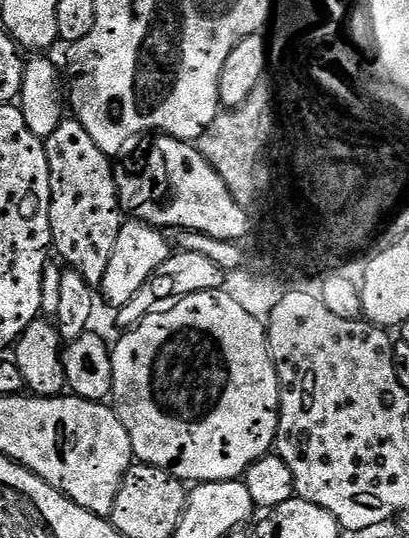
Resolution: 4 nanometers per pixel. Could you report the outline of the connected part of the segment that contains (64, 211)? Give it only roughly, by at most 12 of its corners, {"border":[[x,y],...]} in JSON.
{"border":[[76,118],[44,139],[52,247],[100,286],[123,223],[115,164]]}

